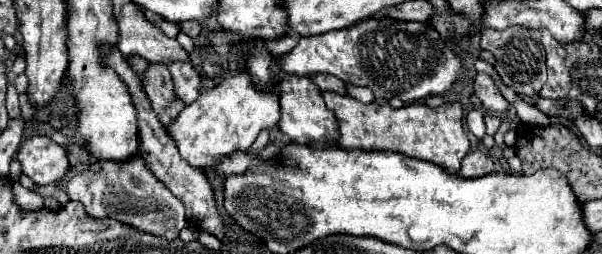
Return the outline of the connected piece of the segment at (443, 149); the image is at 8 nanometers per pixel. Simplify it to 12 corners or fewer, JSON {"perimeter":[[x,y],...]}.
{"perimeter":[[321,93],[345,149],[397,151],[459,173],[459,103],[363,105]]}

